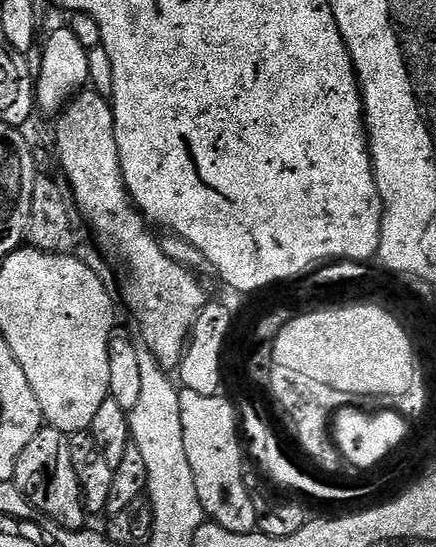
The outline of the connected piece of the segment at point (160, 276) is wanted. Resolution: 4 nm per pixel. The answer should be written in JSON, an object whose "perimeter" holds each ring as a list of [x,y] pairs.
{"perimeter":[[[94,88],[84,89],[75,95],[73,101],[58,115],[55,126],[55,146],[59,149],[59,162],[67,173],[65,179],[73,202],[87,217],[91,230],[99,234],[99,242],[111,254],[116,254],[127,265],[127,279],[123,282],[123,294],[143,329],[143,338],[149,349],[155,353],[154,360],[167,368],[175,368],[182,363],[189,345],[191,331],[199,315],[207,309],[209,299],[207,290],[199,283],[200,275],[174,262],[162,251],[160,239],[151,235],[152,227],[145,221],[144,215],[137,209],[123,177],[123,167],[119,157],[119,139],[115,129],[115,112],[110,101]]]}

